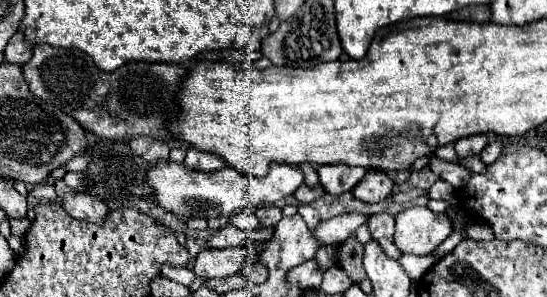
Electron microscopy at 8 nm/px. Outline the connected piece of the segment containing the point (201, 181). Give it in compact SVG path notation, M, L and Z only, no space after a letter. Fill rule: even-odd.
M159 162L149 172L149 186L155 190L155 204L169 212L193 216L193 218L217 218L221 214L233 214L243 210L245 206L267 206L281 198L291 196L303 182L305 174L299 166L273 164L265 178L245 176L233 168L223 168L217 172L193 172L183 164L175 162Z

